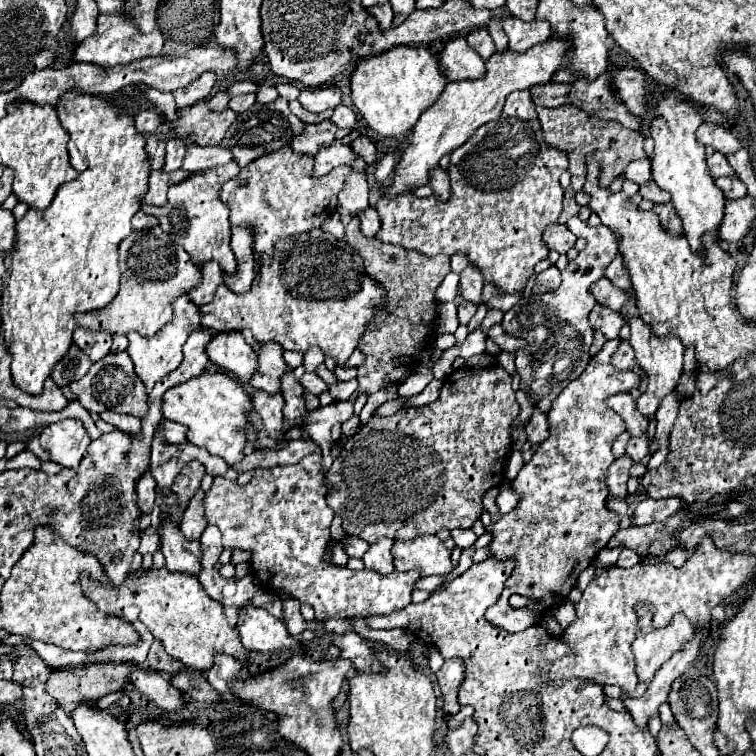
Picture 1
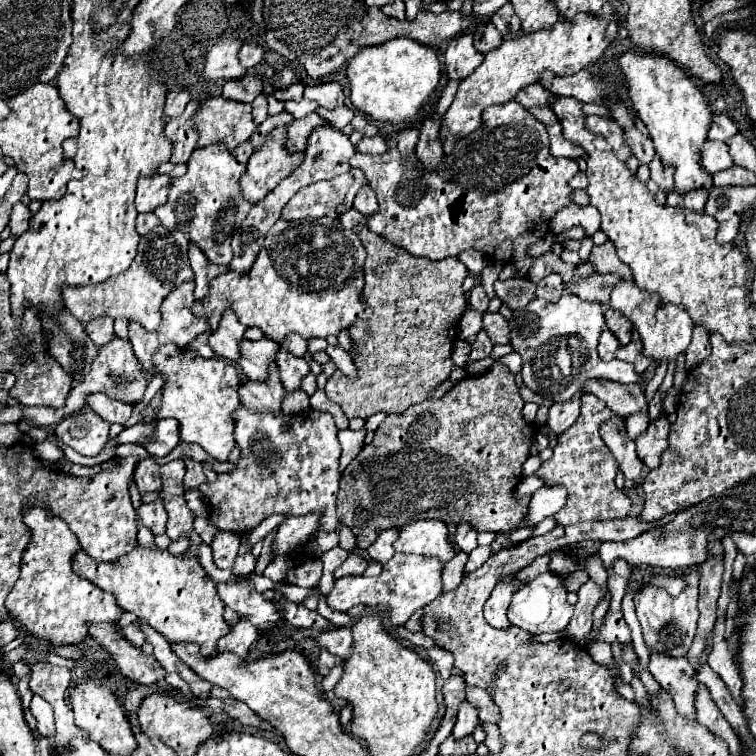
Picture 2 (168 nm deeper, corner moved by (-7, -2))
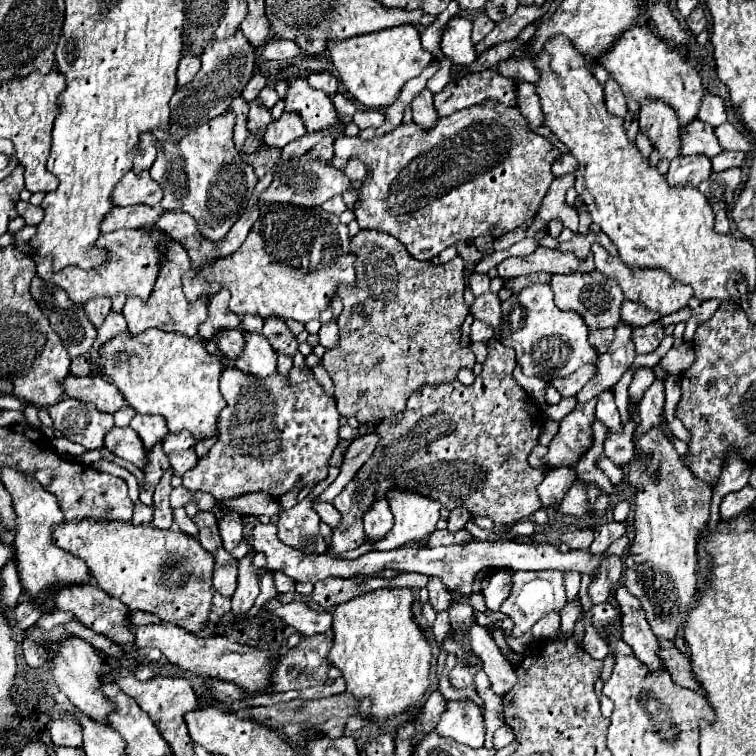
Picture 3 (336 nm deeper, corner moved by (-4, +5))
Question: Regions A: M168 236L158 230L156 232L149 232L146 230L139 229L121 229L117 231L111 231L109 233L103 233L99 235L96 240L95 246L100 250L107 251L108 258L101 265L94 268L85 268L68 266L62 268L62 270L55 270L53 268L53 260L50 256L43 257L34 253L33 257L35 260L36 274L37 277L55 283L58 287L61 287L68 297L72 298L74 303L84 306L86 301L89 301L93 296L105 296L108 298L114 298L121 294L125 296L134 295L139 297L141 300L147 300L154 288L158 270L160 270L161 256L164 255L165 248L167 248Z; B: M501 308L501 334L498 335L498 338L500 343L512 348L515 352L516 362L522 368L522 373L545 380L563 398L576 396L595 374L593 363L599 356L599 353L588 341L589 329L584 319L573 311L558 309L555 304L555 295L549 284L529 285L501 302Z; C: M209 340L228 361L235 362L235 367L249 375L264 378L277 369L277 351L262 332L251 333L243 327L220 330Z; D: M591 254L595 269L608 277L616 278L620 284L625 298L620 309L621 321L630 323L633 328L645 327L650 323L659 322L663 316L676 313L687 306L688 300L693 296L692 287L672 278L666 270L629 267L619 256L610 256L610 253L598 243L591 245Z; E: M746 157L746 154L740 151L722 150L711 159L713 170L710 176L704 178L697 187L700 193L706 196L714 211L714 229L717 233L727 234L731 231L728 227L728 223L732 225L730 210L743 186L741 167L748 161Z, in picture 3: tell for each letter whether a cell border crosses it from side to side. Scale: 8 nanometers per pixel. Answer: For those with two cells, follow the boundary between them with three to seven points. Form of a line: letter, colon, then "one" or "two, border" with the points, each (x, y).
A: one
B: two, border (592, 363), (585, 363), (567, 375), (555, 375), (547, 382)
C: two, border (240, 329), (244, 343), (235, 361)
D: two, border (625, 300), (641, 302), (651, 310), (658, 310), (663, 315)
E: two, border (740, 168), (731, 167), (719, 171), (713, 170)

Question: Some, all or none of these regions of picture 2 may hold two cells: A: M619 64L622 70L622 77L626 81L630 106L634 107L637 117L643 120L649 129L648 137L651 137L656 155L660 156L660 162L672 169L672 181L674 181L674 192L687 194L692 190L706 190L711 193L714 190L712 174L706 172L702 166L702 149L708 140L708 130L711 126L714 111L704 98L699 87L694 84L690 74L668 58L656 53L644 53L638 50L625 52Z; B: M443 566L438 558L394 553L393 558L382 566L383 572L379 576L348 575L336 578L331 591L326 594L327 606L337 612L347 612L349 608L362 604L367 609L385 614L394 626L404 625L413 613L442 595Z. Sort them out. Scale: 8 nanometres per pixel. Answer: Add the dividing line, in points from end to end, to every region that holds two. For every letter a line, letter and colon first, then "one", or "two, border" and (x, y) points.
A: one
B: one

